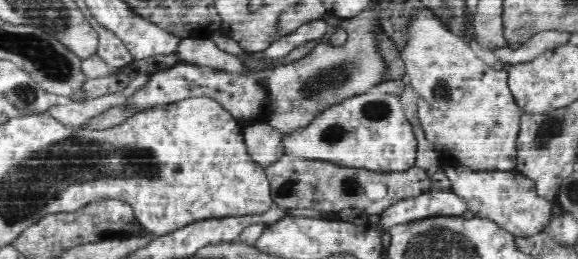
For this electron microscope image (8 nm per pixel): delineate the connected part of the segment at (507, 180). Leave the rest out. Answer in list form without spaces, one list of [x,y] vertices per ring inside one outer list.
[[[449,165],[441,171],[451,180],[451,190],[462,199],[465,199],[469,211],[473,212],[476,217],[481,216],[493,220],[499,227],[512,232],[515,236],[530,236],[543,231],[544,227],[548,225],[550,217],[553,216],[553,203],[545,197],[539,196],[536,191],[536,182],[527,176],[523,176],[516,169],[508,171],[473,171]]]

